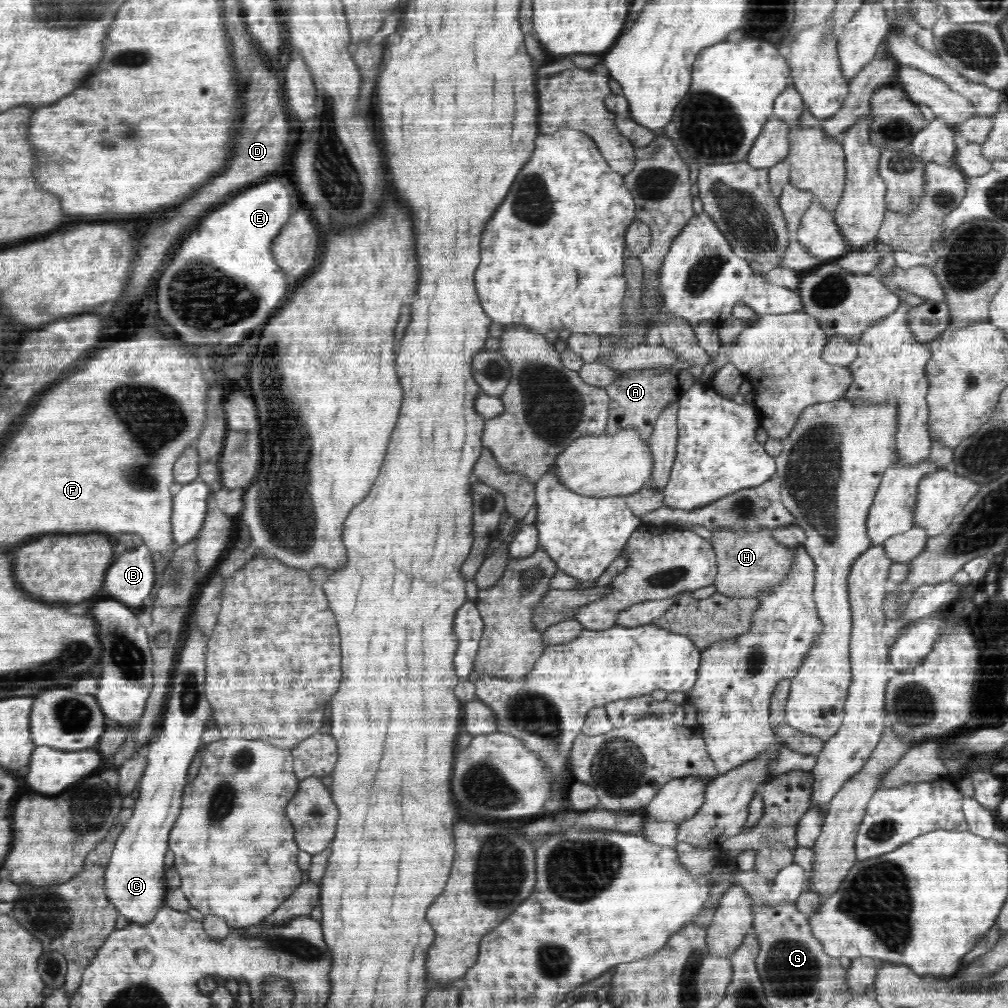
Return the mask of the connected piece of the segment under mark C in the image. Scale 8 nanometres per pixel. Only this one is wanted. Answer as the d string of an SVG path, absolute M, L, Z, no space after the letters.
M188 624L190 630L189 637L184 640L178 660L174 665L174 674L172 674L172 688L170 688L167 701L165 702L165 711L161 720L159 733L155 735L154 740L146 746L147 765L142 776L142 782L139 782L139 797L135 800L132 816L128 819L126 826L115 841L115 846L111 854L111 860L105 871L105 888L108 901L126 918L128 923L148 925L150 920L154 920L157 910L164 906L165 896L168 892L168 886L165 882L166 867L164 863L164 854L169 849L169 836L171 828L175 826L176 819L179 818L182 811L182 792L188 776L188 768L198 754L200 746L204 744L202 734L211 724L212 707L208 702L205 690L206 663L205 656L209 637L204 637L193 624Z

